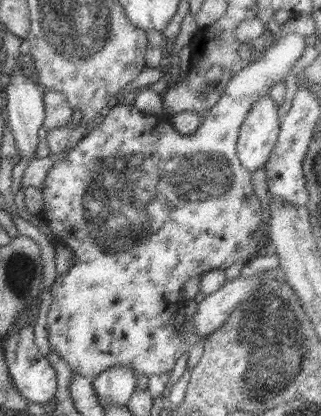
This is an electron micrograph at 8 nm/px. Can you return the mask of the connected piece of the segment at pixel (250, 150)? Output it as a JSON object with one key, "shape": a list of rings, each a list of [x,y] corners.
{"shape":[[[264,96],[252,106],[239,131],[237,157],[251,173],[263,168],[277,143],[281,116],[273,98]]]}

